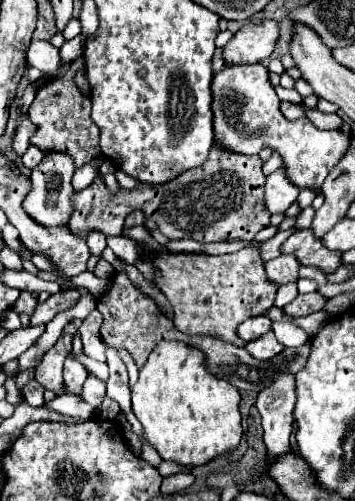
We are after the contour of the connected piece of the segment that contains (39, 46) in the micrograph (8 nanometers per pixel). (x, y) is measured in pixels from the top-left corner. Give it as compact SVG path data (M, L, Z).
M32 40L30 48L26 52L26 62L32 68L42 70L44 74L56 72L60 68L60 50L56 46L52 46L50 42Z

